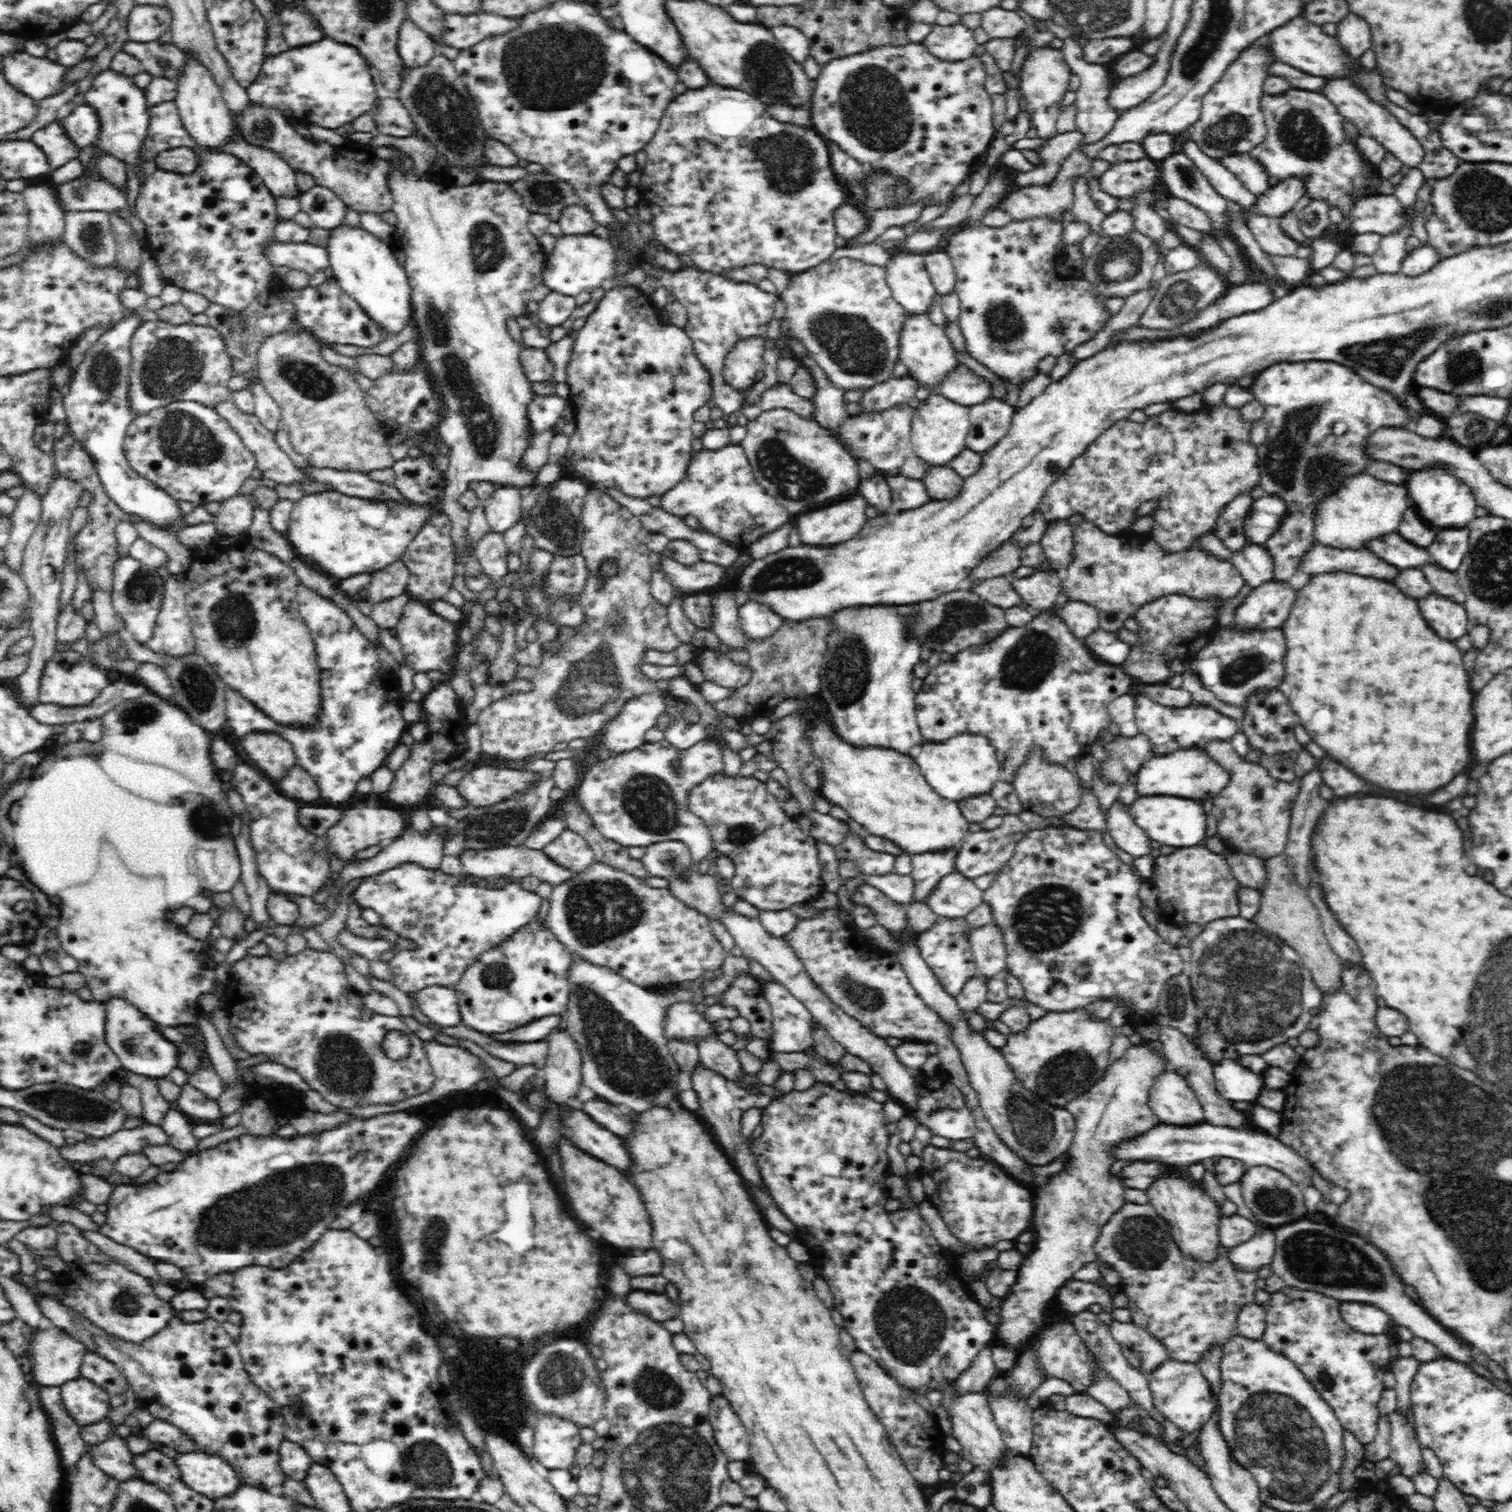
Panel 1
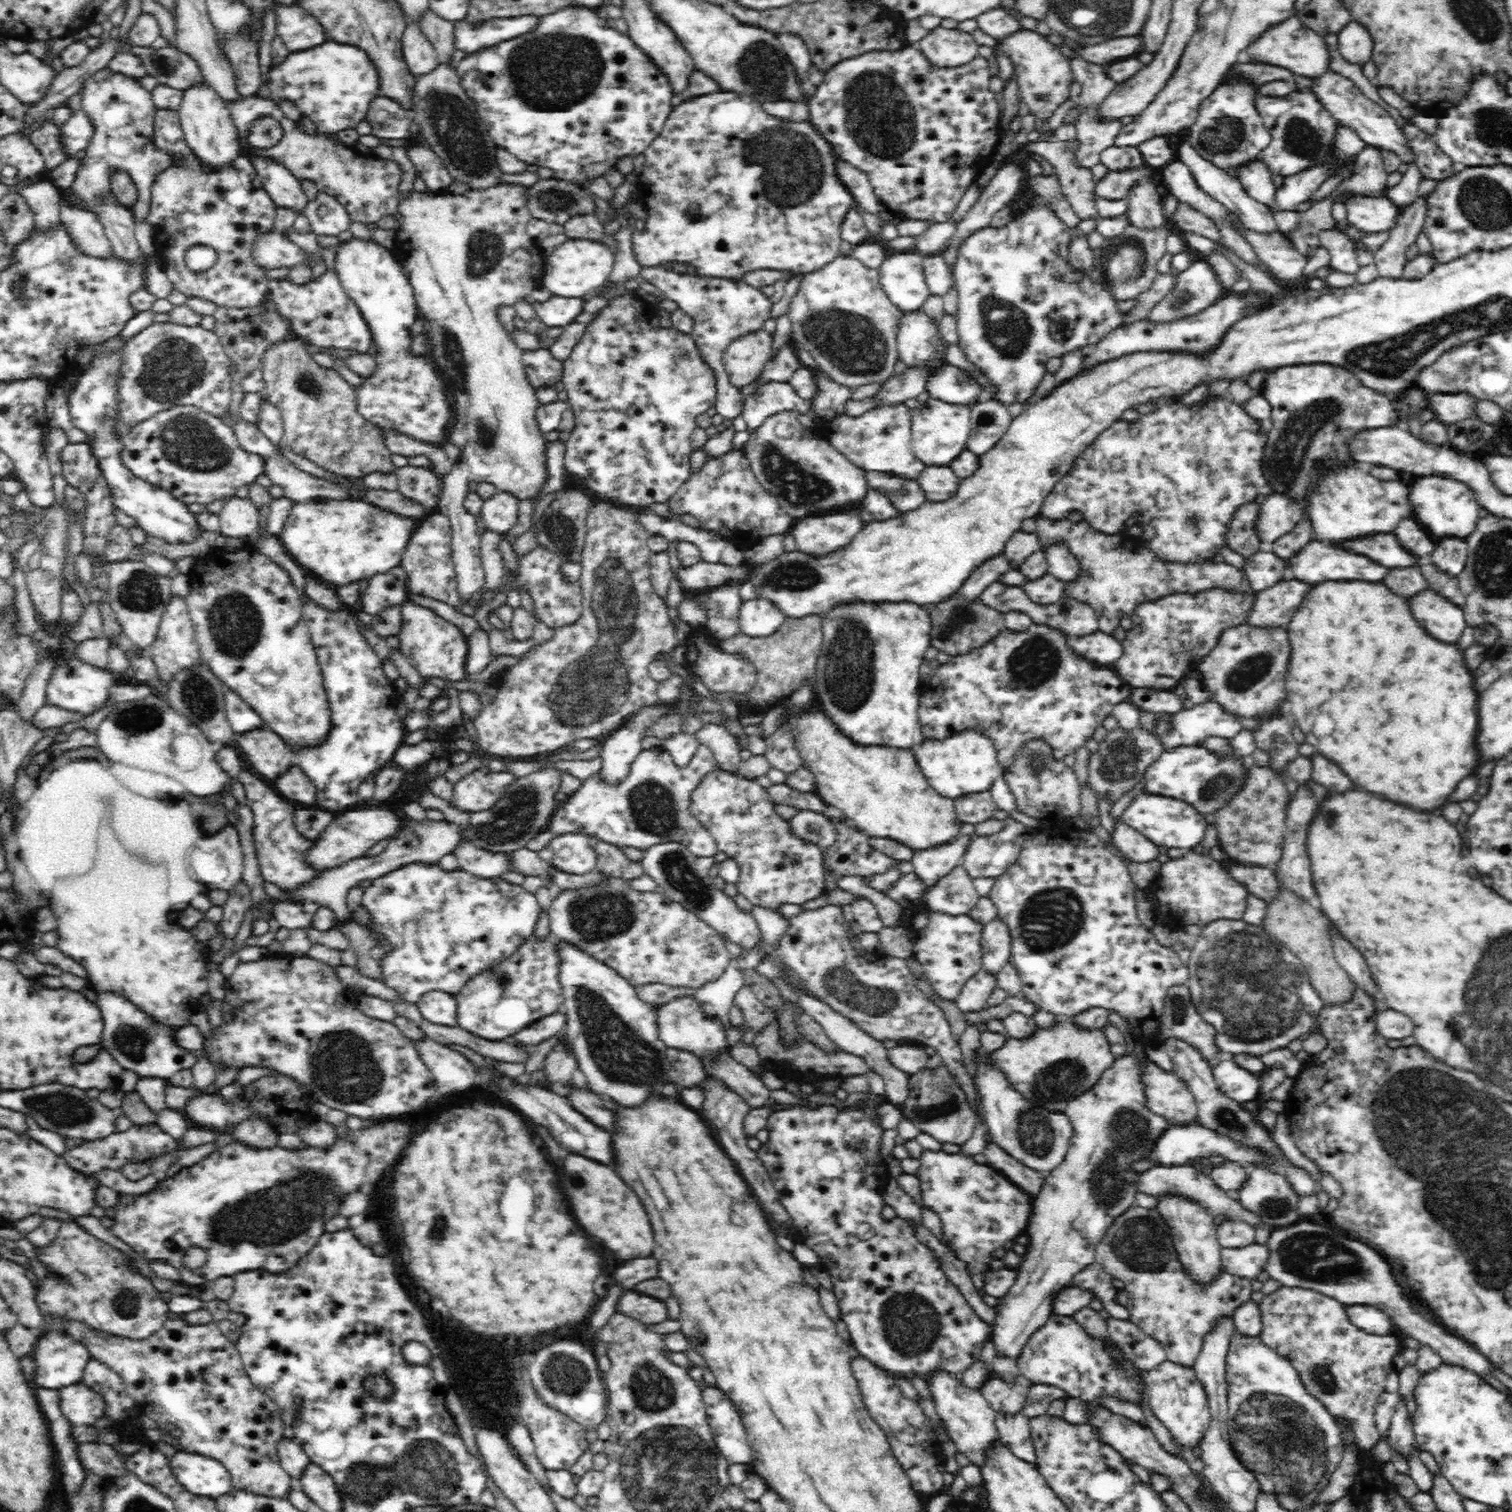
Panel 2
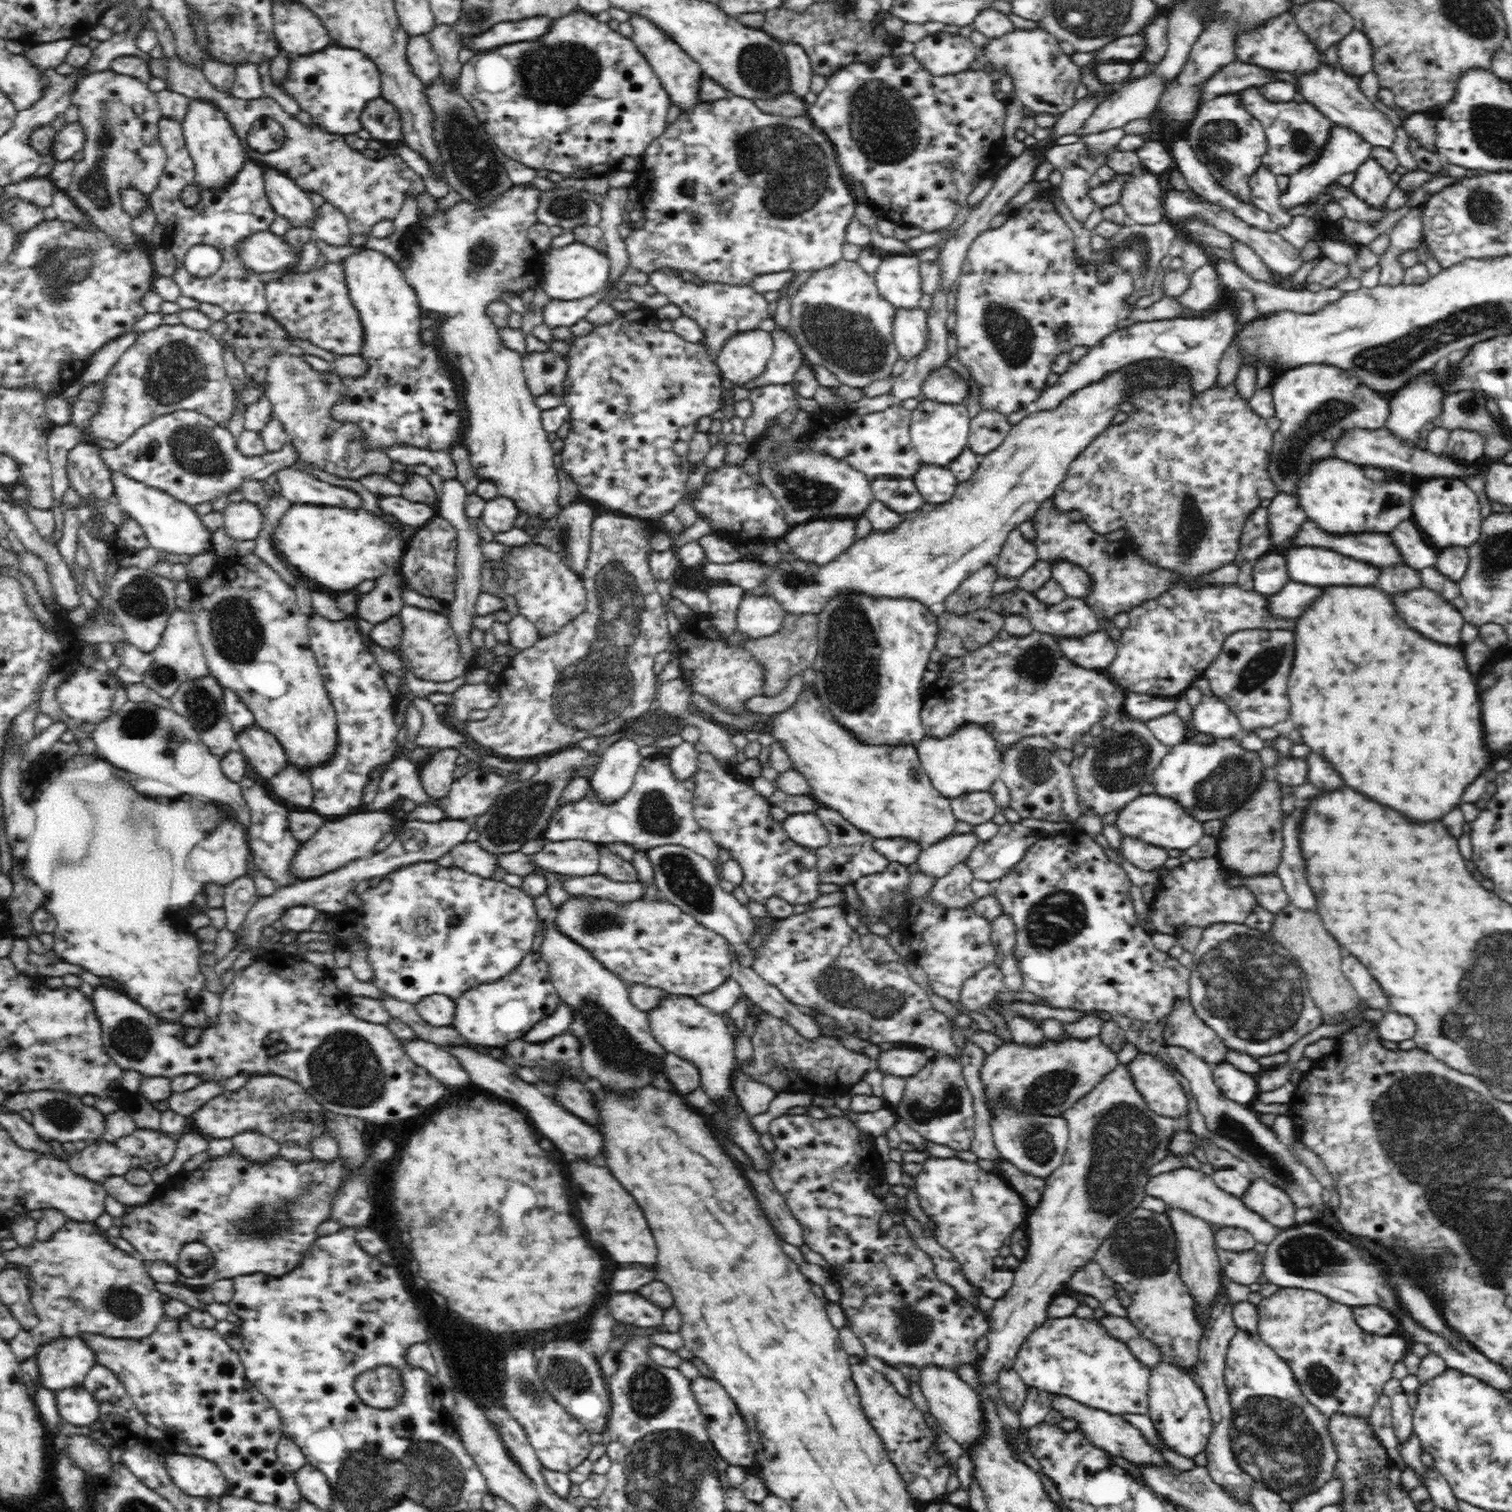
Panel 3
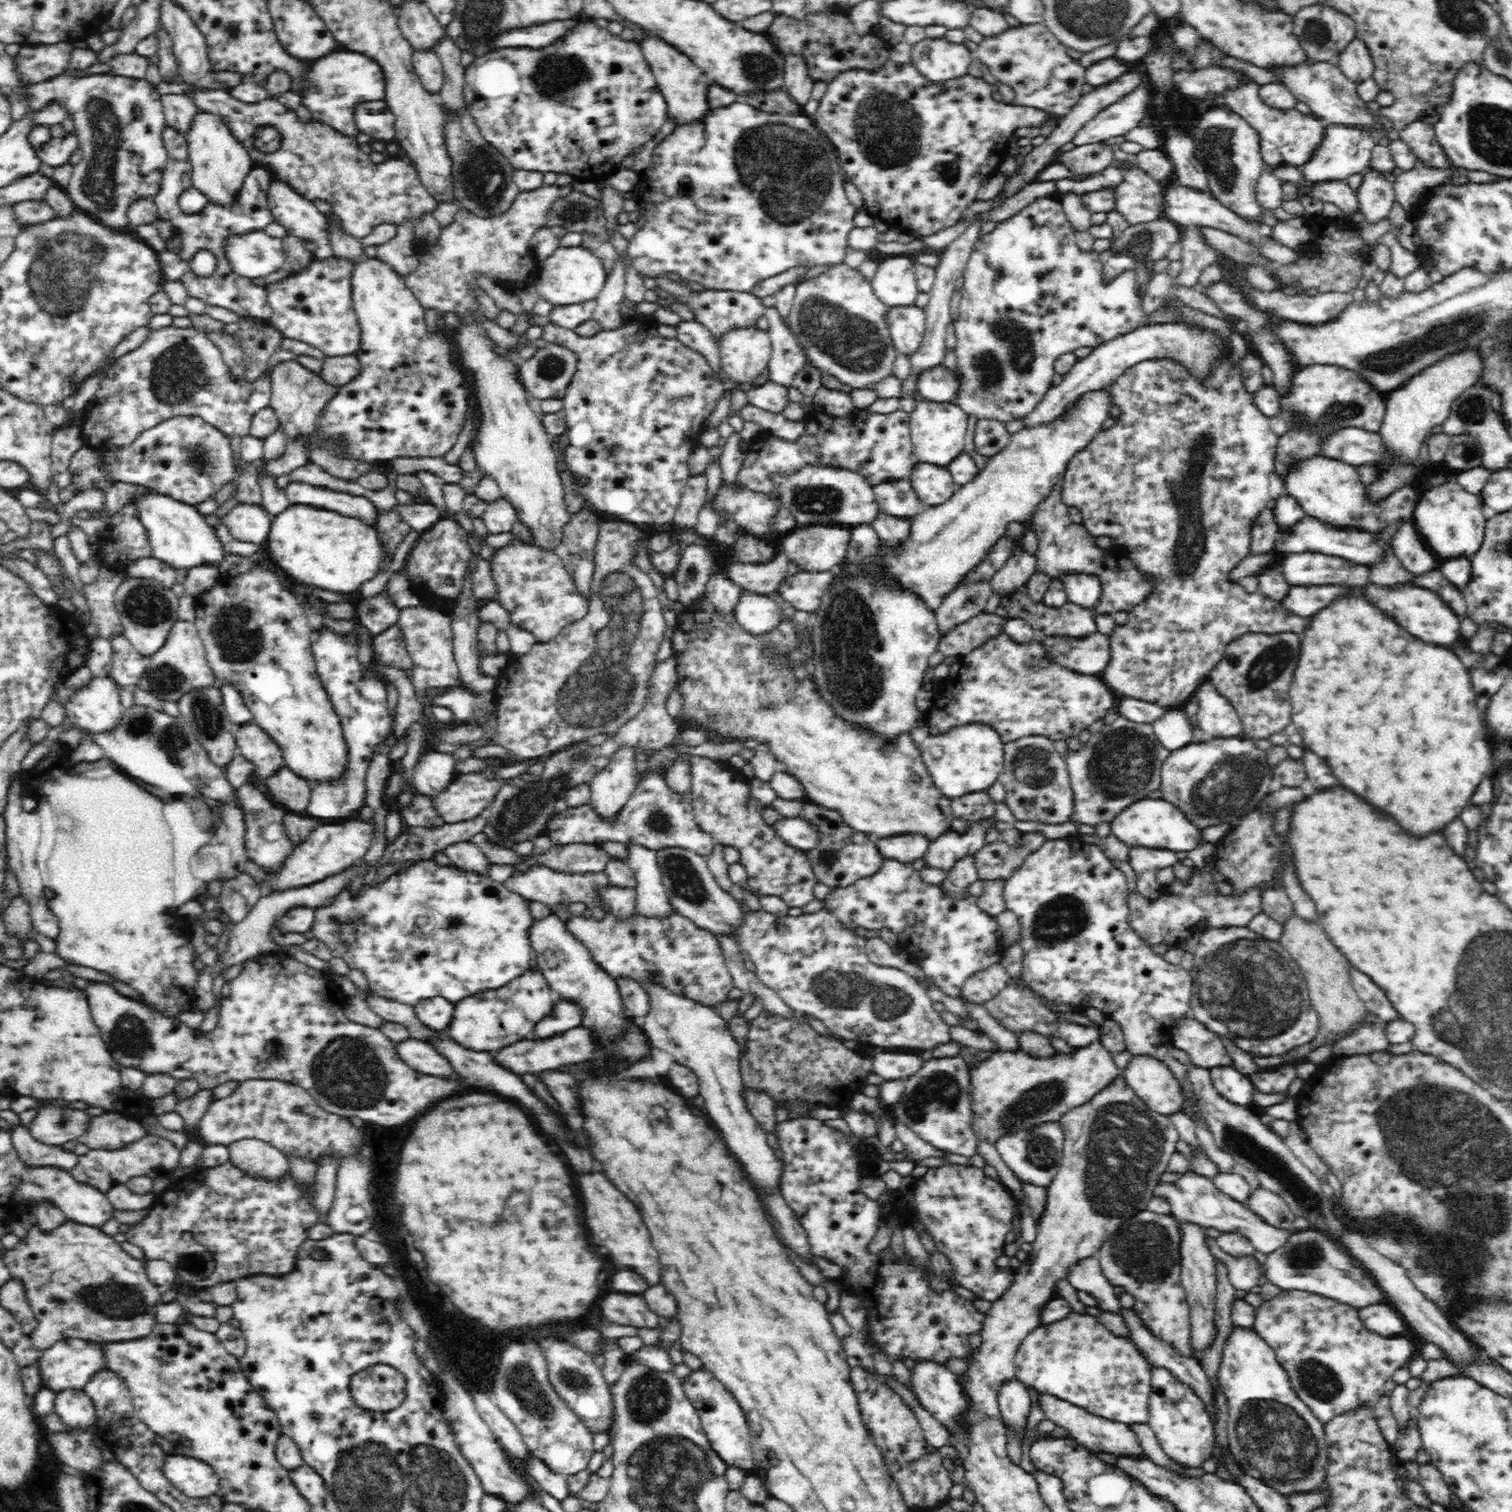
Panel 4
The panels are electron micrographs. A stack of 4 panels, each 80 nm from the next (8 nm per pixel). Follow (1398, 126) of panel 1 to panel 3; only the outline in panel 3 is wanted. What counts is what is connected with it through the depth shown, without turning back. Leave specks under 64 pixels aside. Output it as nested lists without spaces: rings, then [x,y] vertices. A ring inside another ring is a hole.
[[[1325,63],[1317,72],[1301,75],[1298,78],[1298,90],[1302,97],[1312,102],[1328,119],[1338,126],[1356,131],[1363,141],[1374,148],[1394,146],[1396,131],[1394,124],[1384,112],[1380,112],[1360,90],[1359,80],[1347,75],[1341,68]]]

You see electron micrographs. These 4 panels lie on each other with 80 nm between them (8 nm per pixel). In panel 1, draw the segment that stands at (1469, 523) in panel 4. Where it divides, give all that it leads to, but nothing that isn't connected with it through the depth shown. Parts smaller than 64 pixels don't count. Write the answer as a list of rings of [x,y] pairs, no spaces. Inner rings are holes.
[[[1425,466],[1410,470],[1405,482],[1407,494],[1417,512],[1436,529],[1464,528],[1470,520],[1474,520],[1477,502],[1468,484],[1459,479],[1449,467]]]

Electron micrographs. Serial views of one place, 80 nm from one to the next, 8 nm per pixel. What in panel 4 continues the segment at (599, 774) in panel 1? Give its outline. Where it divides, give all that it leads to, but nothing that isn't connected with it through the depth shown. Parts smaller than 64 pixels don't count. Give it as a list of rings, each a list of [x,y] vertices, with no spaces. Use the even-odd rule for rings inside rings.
[[[643,767],[637,778],[635,792],[626,799],[613,817],[608,819],[598,815],[594,805],[585,802],[554,813],[548,821],[546,834],[554,845],[583,842],[600,846],[604,842],[621,842],[625,845],[638,844],[648,850],[680,847],[708,857],[714,850],[714,837],[696,823],[693,800],[693,791],[684,794],[675,792],[666,781],[666,773],[662,769]]]

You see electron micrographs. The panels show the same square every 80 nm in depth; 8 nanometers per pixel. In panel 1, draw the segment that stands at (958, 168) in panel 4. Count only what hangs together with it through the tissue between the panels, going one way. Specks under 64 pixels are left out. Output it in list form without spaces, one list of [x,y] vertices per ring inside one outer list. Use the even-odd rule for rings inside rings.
[[[912,42],[904,46],[878,46],[862,53],[836,58],[821,65],[821,68],[822,70],[820,70],[818,78],[816,78],[816,87],[813,89],[810,108],[812,128],[825,140],[835,142],[861,165],[870,164],[878,168],[878,170],[891,170],[893,174],[905,178],[910,188],[910,196],[908,196],[906,204],[915,203],[918,200],[922,200],[922,198],[928,198],[926,206],[932,201],[940,201],[940,203],[947,201],[947,194],[969,175],[971,167],[975,164],[974,161],[980,154],[984,154],[988,144],[990,144],[990,140],[992,140],[992,100],[991,96],[986,93],[984,85],[986,69],[980,58],[976,56],[958,62],[949,62],[930,53],[924,42]]]

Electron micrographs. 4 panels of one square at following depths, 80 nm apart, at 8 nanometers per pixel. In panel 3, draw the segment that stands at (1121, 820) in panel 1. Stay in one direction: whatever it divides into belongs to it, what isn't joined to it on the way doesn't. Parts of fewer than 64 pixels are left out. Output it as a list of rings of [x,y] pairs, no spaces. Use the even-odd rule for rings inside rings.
[[[1121,834],[1120,854],[1131,864],[1142,870],[1156,870],[1168,859],[1167,849],[1154,846],[1138,837]]]

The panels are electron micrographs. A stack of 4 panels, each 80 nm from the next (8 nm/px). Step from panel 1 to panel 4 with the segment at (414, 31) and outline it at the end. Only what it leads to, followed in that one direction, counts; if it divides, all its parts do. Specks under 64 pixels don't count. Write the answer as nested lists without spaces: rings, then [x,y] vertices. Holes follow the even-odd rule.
[[[412,50],[415,74],[426,90],[436,98],[444,81],[443,65],[433,50]]]

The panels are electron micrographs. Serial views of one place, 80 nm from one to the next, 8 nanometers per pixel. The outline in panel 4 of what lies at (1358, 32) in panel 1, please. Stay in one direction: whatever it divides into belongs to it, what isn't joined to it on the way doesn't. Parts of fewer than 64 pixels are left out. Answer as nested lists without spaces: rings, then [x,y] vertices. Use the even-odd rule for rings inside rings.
[[[1359,33],[1337,56],[1335,64],[1348,79],[1358,84],[1372,78],[1375,70],[1370,50]]]

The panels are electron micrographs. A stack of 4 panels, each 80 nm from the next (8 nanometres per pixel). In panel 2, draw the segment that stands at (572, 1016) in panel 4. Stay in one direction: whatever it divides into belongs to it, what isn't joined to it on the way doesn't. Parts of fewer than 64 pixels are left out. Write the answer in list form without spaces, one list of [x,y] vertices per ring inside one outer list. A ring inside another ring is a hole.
[[[558,1012],[532,1022],[528,1028],[524,1028],[524,1030],[520,1030],[520,1032],[516,1032],[516,1034],[512,1034],[504,1040],[508,1040],[508,1042],[516,1040],[516,1042],[520,1042],[520,1045],[538,1044],[538,1042],[544,1042],[550,1036],[560,1035],[565,1026],[566,1015],[563,1012]]]

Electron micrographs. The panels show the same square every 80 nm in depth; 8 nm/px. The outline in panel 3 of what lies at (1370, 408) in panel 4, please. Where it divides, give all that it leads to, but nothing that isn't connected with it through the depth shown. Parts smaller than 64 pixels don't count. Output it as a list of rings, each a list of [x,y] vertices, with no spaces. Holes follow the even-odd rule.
[[[1318,363],[1275,371],[1269,384],[1278,428],[1273,431],[1267,471],[1279,493],[1298,497],[1298,486],[1314,462],[1336,457],[1337,442],[1352,429],[1386,427],[1392,401],[1337,366]]]

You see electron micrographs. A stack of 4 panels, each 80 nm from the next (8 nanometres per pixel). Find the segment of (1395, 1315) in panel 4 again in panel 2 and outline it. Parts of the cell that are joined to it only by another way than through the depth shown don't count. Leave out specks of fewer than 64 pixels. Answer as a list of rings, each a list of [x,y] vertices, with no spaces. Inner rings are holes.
[[[1345,1305],[1348,1320],[1366,1334],[1390,1335],[1391,1318],[1378,1307],[1370,1305]]]

